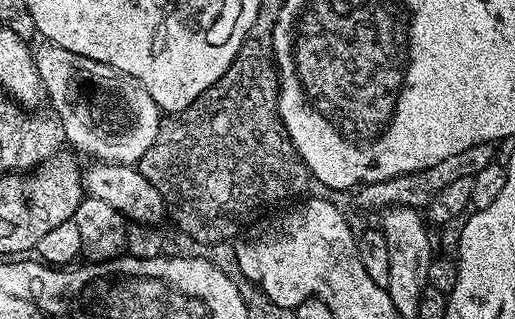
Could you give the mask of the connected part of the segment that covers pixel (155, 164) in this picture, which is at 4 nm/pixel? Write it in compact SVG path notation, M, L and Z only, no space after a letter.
M261 22L255 25L251 35L241 46L237 58L233 58L229 70L225 70L225 74L221 74L217 83L209 86L209 90L205 90L199 95L184 112L167 114L160 119L157 138L153 142L153 146L149 146L149 150L145 150L145 154L139 159L137 165L139 172L145 174L145 178L149 178L149 182L153 182L153 186L157 186L157 194L161 194L161 198L167 204L170 219L175 219L176 226L195 244L212 244L222 240L234 241L262 213L259 211L266 204L275 204L278 200L287 200L283 202L294 201L296 198L302 197L306 193L303 191L310 184L313 184L310 170L307 169L305 162L297 154L293 142L287 137L287 132L283 129L283 120L279 116L279 105L277 103L280 93L277 52L273 50L270 31L267 31L266 26L265 28L264 26L265 24Z

